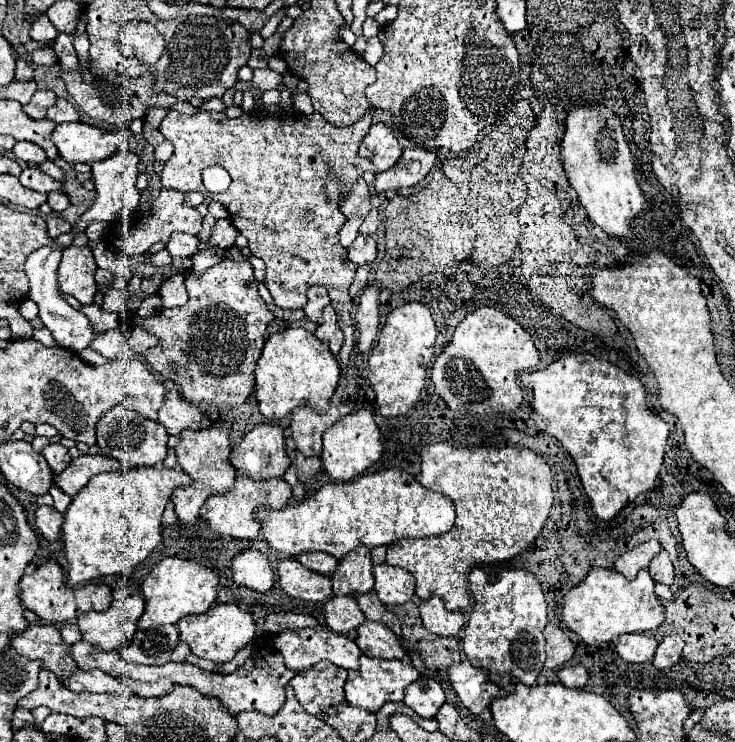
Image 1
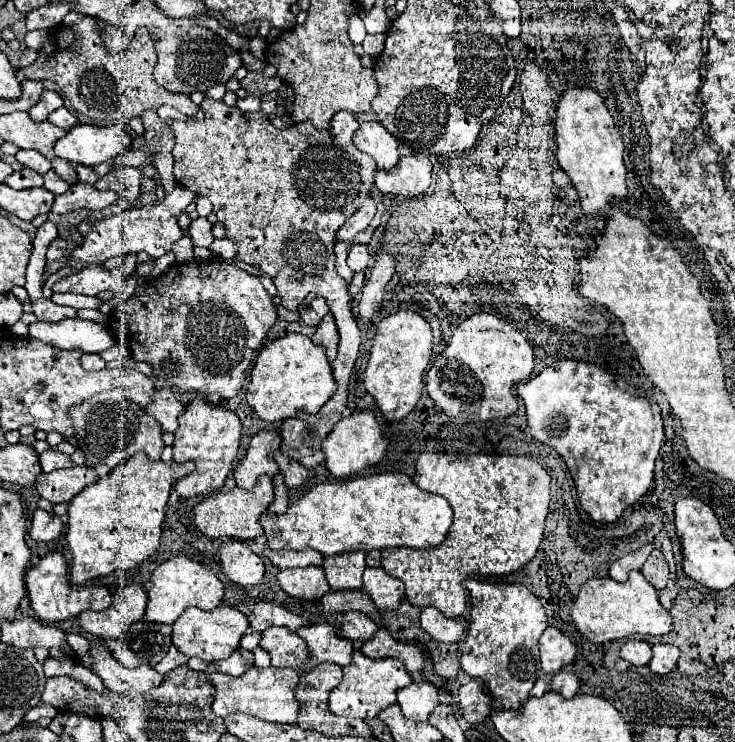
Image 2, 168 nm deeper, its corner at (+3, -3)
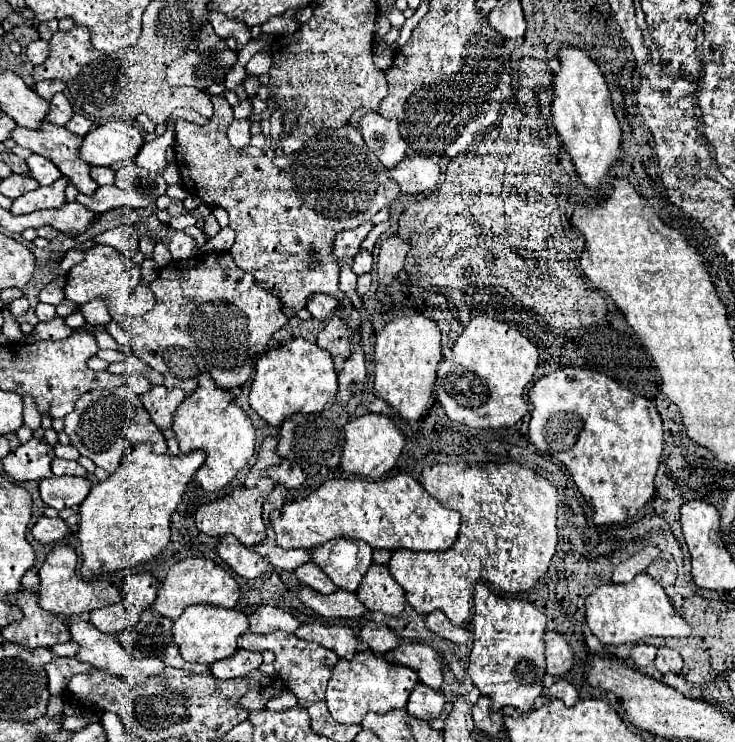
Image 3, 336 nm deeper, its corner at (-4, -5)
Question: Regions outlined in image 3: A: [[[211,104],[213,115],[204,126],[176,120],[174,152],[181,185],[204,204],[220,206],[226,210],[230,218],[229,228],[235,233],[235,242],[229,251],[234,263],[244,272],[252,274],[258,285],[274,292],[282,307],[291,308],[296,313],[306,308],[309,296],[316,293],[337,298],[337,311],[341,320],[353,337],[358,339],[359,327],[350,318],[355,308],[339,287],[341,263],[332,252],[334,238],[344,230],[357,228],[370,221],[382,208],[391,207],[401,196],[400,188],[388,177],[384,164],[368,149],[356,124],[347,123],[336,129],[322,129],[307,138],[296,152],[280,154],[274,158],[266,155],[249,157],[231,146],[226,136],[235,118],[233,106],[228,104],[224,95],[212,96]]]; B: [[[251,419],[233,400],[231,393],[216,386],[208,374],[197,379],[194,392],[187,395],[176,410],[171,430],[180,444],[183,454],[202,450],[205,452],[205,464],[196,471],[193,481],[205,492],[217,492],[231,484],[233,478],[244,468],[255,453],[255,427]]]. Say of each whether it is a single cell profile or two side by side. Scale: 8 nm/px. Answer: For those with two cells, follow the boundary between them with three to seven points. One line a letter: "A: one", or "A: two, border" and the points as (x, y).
A: one
B: one

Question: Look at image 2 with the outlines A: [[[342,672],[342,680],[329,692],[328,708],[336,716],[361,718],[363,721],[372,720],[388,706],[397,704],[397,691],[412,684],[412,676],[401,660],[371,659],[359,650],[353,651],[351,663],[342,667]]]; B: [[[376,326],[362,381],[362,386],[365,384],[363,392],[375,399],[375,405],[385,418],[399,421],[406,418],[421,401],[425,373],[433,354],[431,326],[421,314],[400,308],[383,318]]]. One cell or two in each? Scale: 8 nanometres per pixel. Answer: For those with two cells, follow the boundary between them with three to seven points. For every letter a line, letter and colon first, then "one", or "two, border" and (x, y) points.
A: one
B: one

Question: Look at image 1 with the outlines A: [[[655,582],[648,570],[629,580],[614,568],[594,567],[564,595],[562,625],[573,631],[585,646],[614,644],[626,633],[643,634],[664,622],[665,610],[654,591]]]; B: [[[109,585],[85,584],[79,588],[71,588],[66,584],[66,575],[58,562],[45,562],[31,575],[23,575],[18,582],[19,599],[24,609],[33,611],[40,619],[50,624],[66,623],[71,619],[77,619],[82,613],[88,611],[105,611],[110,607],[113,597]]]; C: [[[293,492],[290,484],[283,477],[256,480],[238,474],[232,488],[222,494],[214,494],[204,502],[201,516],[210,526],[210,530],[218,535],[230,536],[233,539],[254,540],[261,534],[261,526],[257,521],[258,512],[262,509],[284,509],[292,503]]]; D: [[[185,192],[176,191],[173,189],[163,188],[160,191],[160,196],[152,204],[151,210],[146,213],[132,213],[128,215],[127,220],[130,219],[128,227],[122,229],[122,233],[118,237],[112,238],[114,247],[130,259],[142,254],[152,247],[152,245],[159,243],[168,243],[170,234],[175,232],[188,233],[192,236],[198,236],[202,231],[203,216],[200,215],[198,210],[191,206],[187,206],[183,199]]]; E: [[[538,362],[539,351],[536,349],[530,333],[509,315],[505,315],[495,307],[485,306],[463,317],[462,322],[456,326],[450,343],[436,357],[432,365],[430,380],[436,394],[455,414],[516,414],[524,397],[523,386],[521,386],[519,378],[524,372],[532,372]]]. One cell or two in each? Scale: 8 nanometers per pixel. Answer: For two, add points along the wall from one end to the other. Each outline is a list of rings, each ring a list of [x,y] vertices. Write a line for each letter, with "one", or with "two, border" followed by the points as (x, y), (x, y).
A: one
B: one
C: one
D: one
E: one

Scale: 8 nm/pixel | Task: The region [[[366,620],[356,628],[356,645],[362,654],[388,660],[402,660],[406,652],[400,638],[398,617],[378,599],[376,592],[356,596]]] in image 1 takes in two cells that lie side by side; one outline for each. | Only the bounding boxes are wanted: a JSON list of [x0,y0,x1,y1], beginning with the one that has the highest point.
[[356,592,401,638],[356,620,408,660]]

